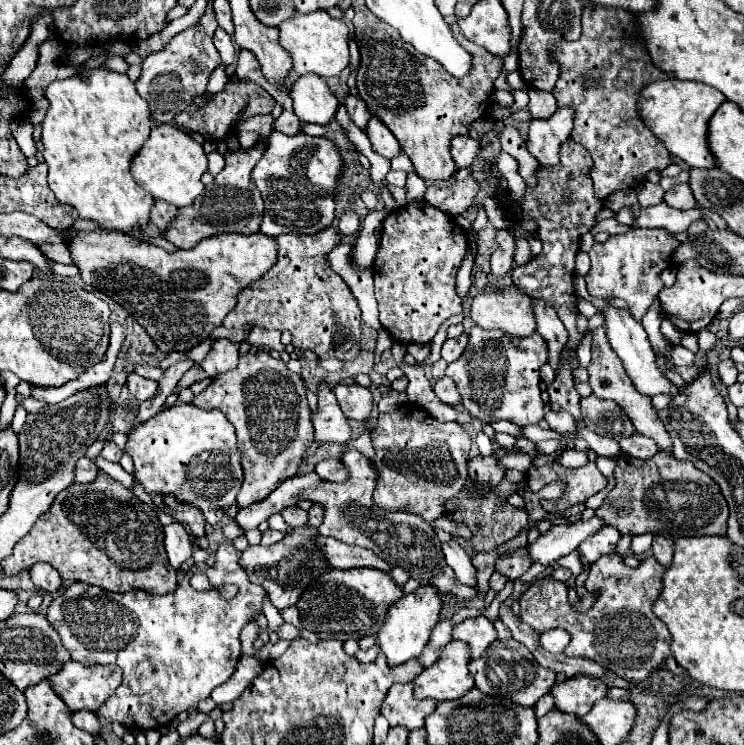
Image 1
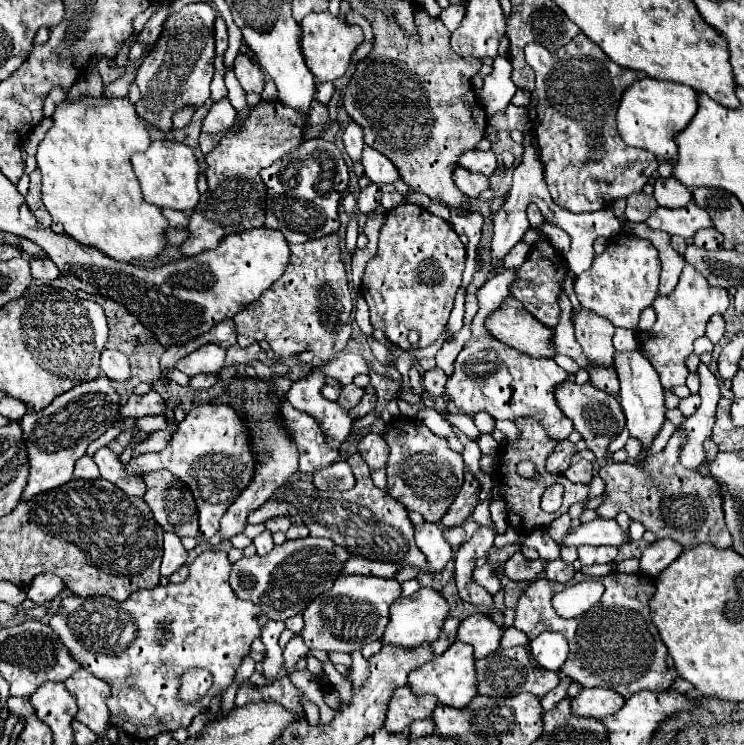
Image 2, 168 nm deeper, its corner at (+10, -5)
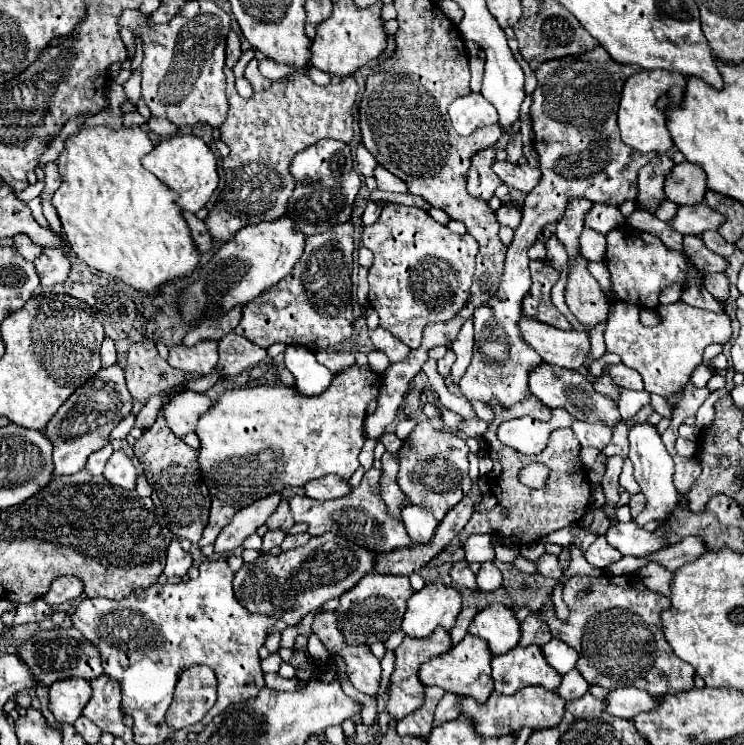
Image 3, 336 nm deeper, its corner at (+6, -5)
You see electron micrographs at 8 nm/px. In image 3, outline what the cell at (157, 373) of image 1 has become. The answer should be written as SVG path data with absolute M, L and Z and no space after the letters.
M104 338L102 348L100 348L100 356L102 356L102 366L110 366L116 362L116 348L112 338Z

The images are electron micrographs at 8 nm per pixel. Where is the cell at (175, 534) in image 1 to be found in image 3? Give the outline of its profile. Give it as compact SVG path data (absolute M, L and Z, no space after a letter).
M176 540L170 542L168 546L168 556L166 556L166 568L164 568L164 574L170 578L170 576L178 576L178 578L184 578L188 568L192 566L192 556L190 552L184 552L180 548L180 544Z

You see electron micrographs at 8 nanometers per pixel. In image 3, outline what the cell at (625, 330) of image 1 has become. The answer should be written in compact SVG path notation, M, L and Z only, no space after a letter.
M638 424L630 428L630 460L634 464L634 476L638 480L638 484L642 486L642 494L646 496L646 508L642 510L642 514L638 518L634 518L634 522L638 526L644 526L648 522L666 522L670 516L670 508L674 512L674 508L678 506L678 492L672 484L672 474L674 474L674 462L670 458L670 454L666 452L666 446L662 444L662 438L658 436L658 432L654 432L654 426L650 424Z

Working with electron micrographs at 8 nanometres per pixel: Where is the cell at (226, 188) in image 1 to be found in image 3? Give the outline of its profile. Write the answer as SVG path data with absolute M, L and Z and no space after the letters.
M224 68L226 74L226 96L228 96L228 118L226 124L220 128L220 138L230 146L230 156L224 158L224 188L220 190L214 208L210 210L206 218L206 226L214 240L230 240L238 230L250 224L258 224L262 220L272 220L288 210L288 200L292 196L292 190L296 186L294 176L290 174L290 164L292 158L308 148L310 144L318 142L320 138L334 138L340 142L350 144L354 130L352 130L352 106L358 94L358 84L354 78L342 78L338 86L318 86L314 84L306 74L302 72L292 72L282 80L272 82L272 86L264 92L254 92L252 98L242 98L236 92L234 86L234 74L230 68Z

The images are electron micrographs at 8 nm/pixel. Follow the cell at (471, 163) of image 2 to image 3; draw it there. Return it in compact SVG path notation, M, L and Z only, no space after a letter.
M523 146L523 154L528 158L528 164L510 164L510 162L494 162L494 172L502 178L504 184L520 190L520 192L532 192L534 186L540 182L540 168L538 168L538 155L532 146Z

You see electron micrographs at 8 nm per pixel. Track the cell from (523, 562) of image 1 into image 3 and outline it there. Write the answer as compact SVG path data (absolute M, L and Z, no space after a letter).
M544 554L544 556L538 560L538 572L540 572L542 576L548 576L548 578L558 580L564 570L562 570L562 566L560 566L560 562L558 562L558 556L554 556L554 554Z

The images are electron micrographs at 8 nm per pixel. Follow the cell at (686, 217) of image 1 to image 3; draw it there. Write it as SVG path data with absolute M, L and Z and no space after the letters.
M694 204L694 206L678 206L674 220L670 222L682 234L702 234L706 230L718 230L718 226L726 218L712 210L708 204Z

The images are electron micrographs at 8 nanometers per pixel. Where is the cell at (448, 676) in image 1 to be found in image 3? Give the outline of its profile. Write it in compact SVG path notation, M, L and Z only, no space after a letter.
M466 634L460 644L452 646L442 656L432 658L426 664L422 664L420 680L424 686L438 686L446 692L454 692L458 696L472 696L478 702L486 702L494 690L494 680L492 680L492 670L490 670L492 658L494 656L484 640L480 640L474 634Z

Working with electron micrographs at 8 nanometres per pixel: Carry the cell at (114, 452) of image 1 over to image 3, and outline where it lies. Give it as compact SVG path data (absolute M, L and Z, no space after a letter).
M114 452L104 468L104 478L124 490L134 490L136 488L136 468L130 462L130 458L124 452Z

